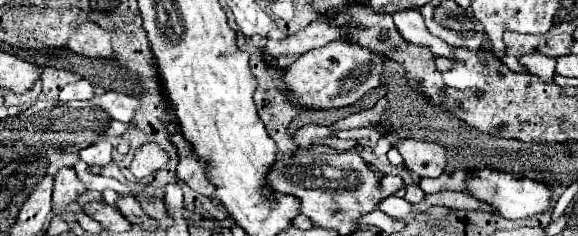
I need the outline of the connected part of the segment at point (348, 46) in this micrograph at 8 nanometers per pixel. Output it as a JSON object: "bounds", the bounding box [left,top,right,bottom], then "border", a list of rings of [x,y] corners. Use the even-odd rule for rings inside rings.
{"bounds":[282,38,384,110],"border":[[[340,38],[324,48],[310,50],[302,54],[292,66],[286,68],[282,76],[282,88],[286,102],[296,108],[306,110],[326,110],[326,108],[342,108],[358,102],[364,94],[380,86],[380,70],[384,68],[384,54],[372,52],[358,42]]]}

